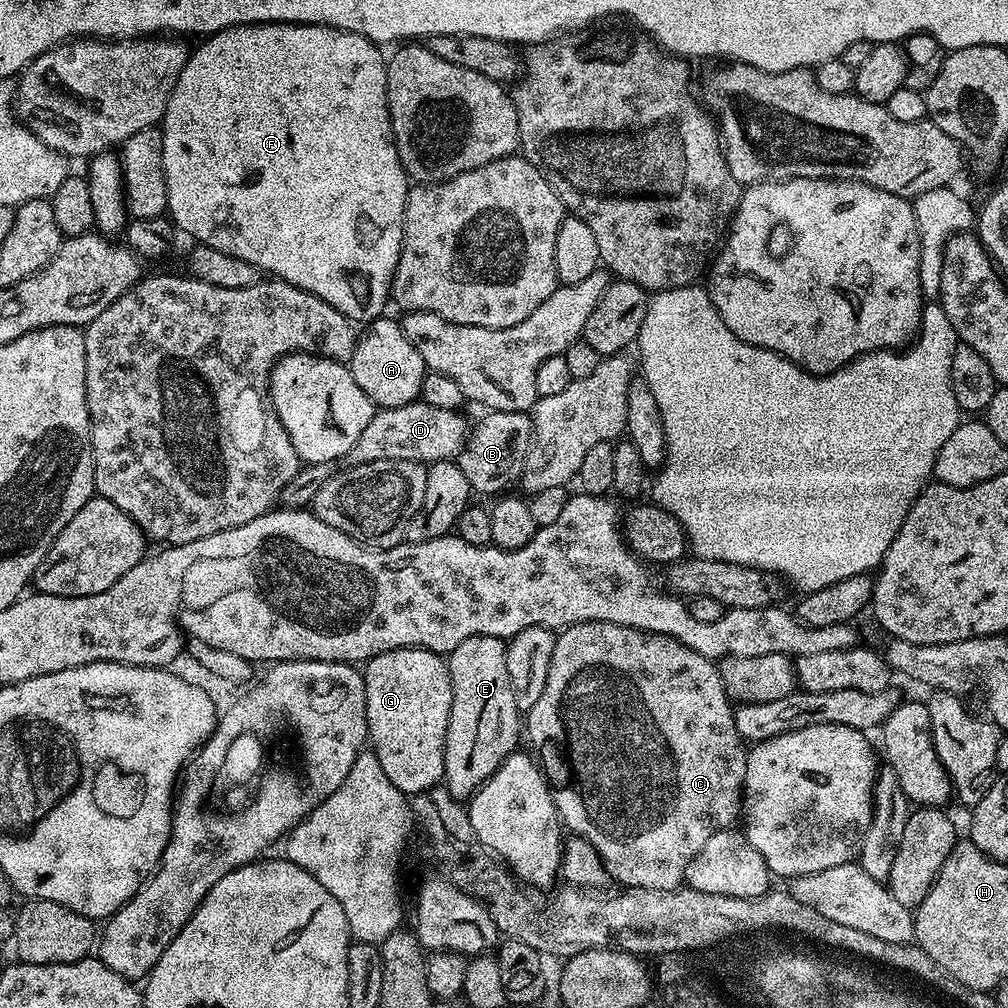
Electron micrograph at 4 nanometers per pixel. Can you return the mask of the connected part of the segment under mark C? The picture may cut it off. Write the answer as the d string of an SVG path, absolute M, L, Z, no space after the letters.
M582 622L563 629L556 637L554 658L550 658L546 690L542 690L542 698L538 698L538 702L534 702L526 714L526 740L540 748L538 763L548 787L552 789L552 801L556 803L563 827L567 831L569 828L569 833L595 844L600 859L613 877L636 876L635 883L650 890L681 887L694 854L698 854L698 850L710 842L715 832L731 829L735 825L732 823L735 820L737 823L741 815L749 749L738 734L733 701L726 694L719 667L702 654L690 650L690 646L682 646L682 642L669 636L618 626L614 622Z

